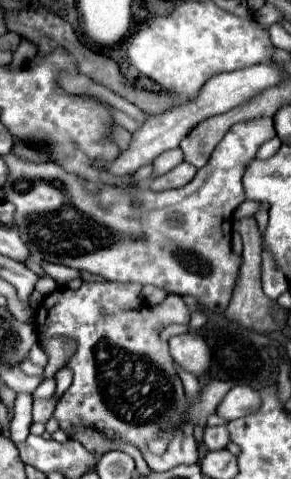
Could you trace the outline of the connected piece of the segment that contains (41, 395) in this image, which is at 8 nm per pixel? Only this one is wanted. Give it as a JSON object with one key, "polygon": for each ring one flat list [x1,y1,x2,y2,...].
{"polygon":[[54,378,43,381,38,388,35,390,33,394,33,398,35,399,46,399,51,397,56,389,56,383]]}

